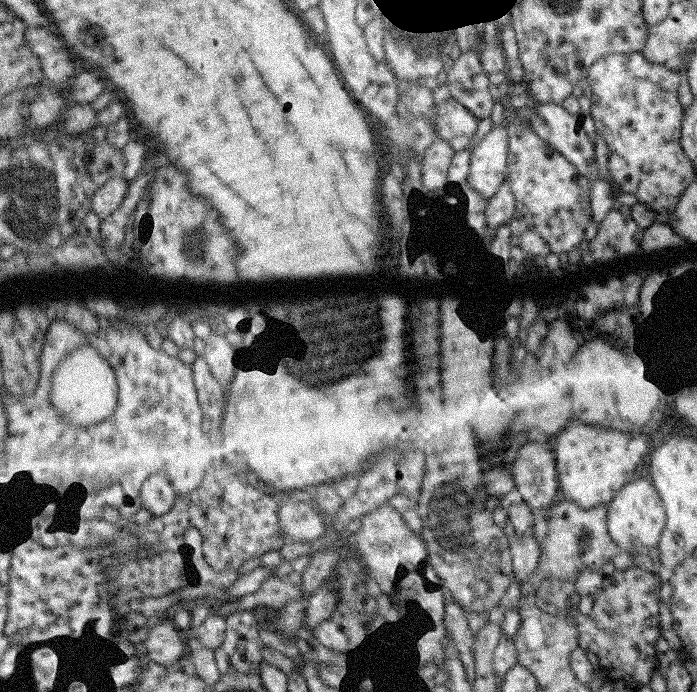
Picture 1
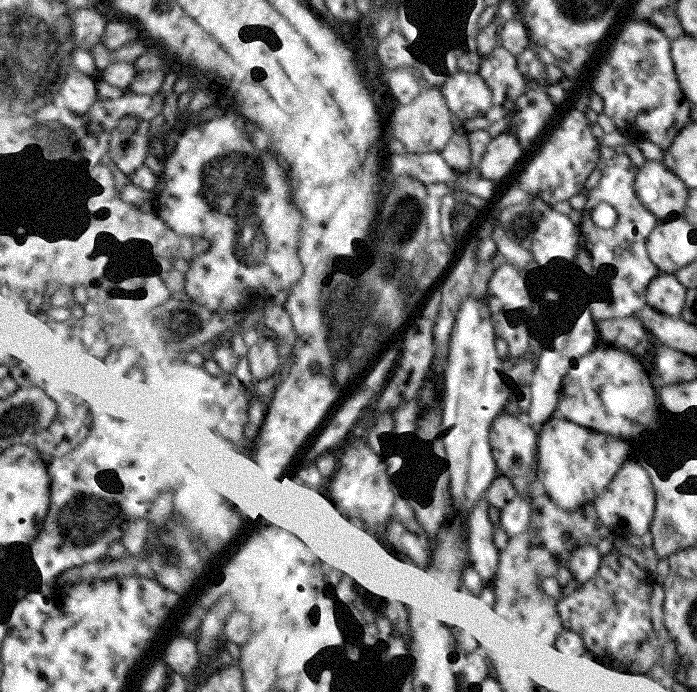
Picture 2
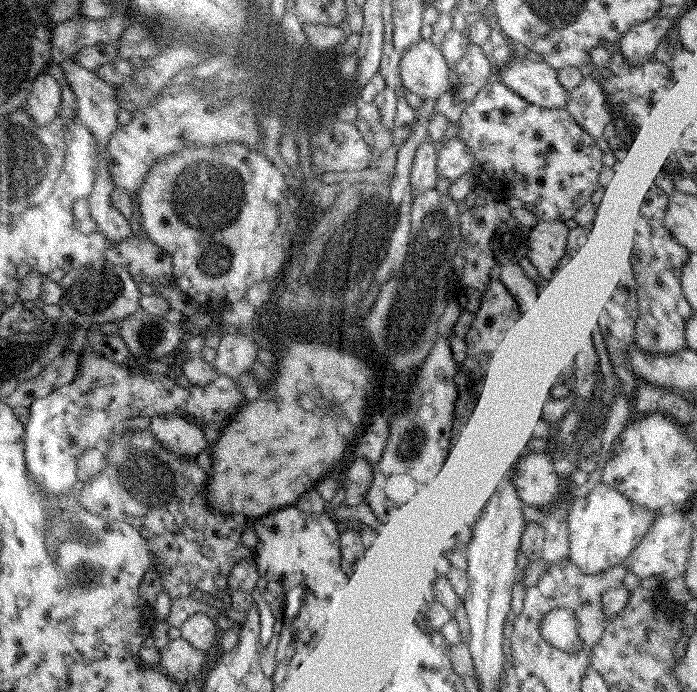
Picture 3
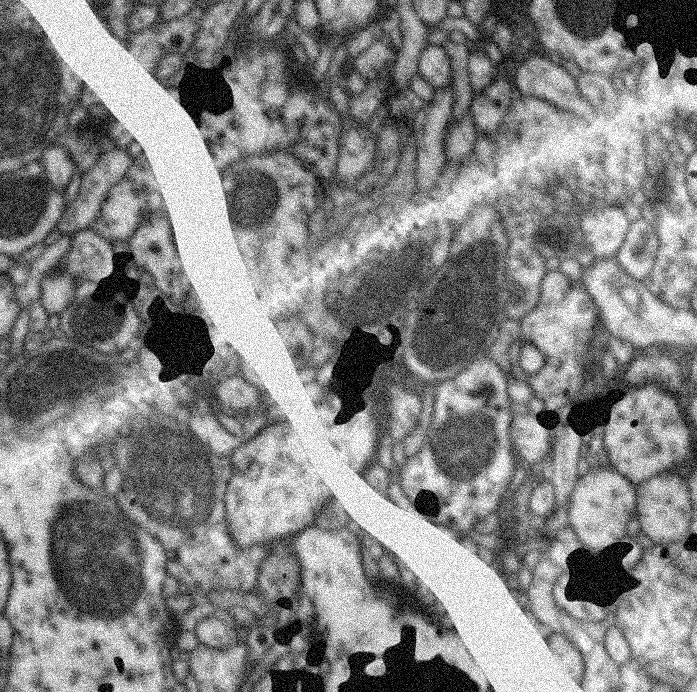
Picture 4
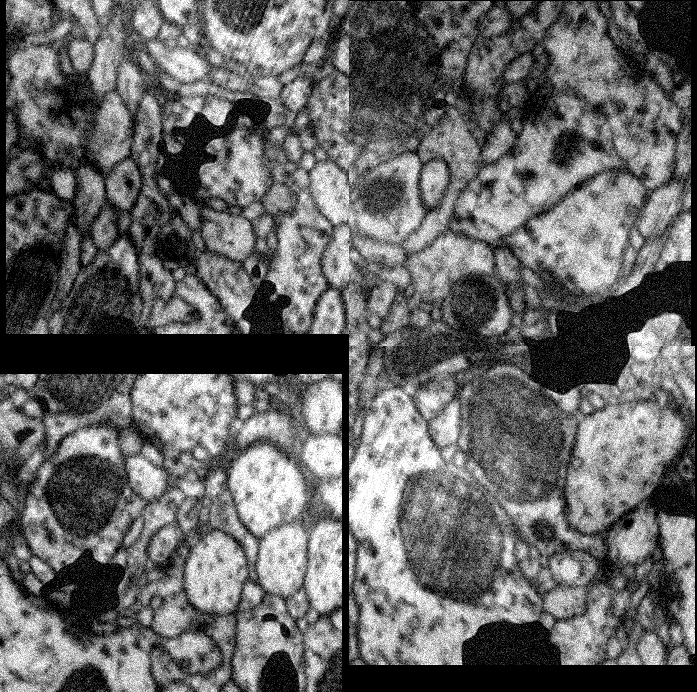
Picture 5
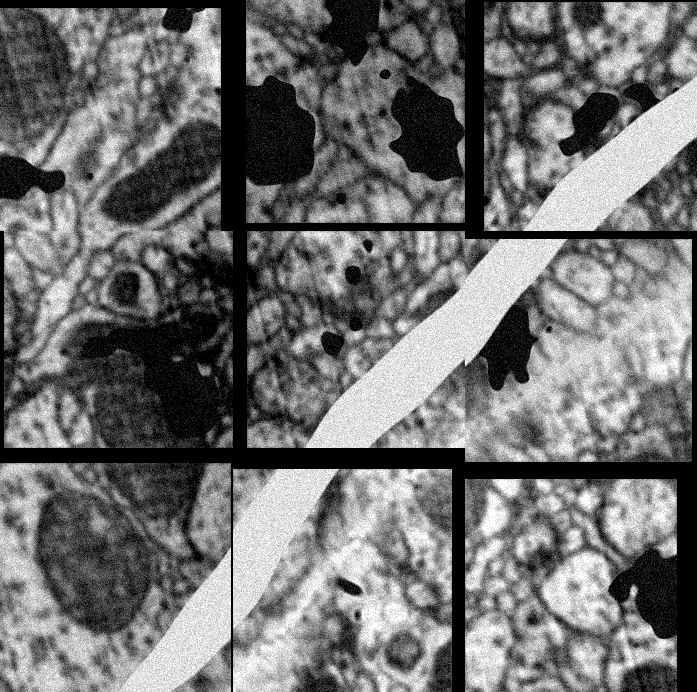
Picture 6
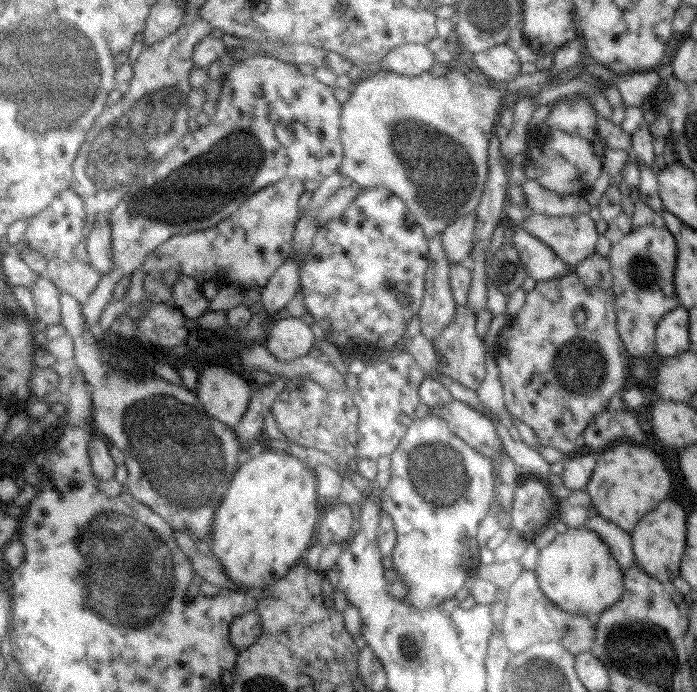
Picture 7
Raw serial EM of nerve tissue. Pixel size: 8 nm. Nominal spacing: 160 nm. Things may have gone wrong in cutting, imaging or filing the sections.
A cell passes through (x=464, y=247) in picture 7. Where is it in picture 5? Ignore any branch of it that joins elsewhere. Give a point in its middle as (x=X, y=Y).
(x=123, y=185)

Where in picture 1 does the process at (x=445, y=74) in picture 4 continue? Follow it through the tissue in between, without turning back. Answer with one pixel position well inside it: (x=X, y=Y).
(x=452, y=123)

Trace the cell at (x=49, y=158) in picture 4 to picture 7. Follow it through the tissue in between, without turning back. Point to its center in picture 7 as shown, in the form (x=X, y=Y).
(x=100, y=246)

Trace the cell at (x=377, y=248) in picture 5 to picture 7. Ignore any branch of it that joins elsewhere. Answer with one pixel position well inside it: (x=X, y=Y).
(x=80, y=279)

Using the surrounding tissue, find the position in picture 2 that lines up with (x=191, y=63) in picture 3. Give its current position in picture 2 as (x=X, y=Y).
(x=220, y=56)

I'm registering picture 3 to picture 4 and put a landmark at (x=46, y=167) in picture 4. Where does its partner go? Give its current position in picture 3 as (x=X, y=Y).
(x=37, y=125)

